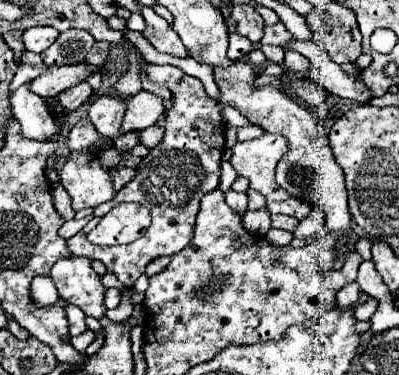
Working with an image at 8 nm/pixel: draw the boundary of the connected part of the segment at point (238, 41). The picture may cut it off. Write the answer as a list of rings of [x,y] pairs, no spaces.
[[[227,19],[227,29],[229,29],[229,51],[227,51],[227,57],[233,59],[233,61],[239,61],[251,51],[251,41],[237,33],[237,25],[231,19]]]

